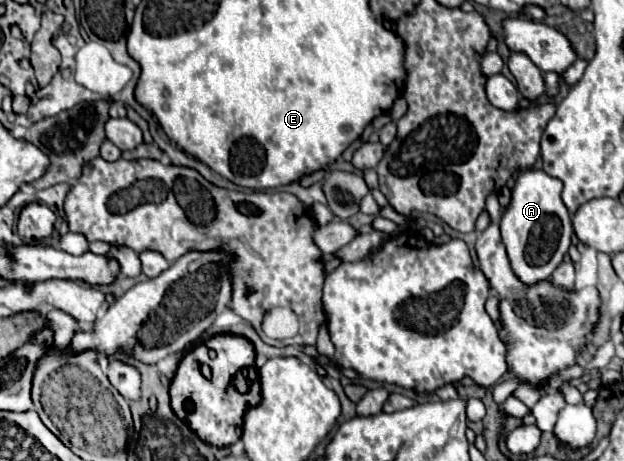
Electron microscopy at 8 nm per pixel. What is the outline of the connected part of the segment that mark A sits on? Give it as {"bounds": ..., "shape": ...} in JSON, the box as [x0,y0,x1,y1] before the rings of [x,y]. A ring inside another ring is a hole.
{"bounds":[501,170,573,286],"shape":[[[543,170],[519,172],[511,194],[511,204],[505,208],[501,218],[501,238],[507,248],[511,268],[527,286],[549,280],[569,250],[573,226],[571,216],[561,200],[561,188],[561,180],[545,174]]]}

